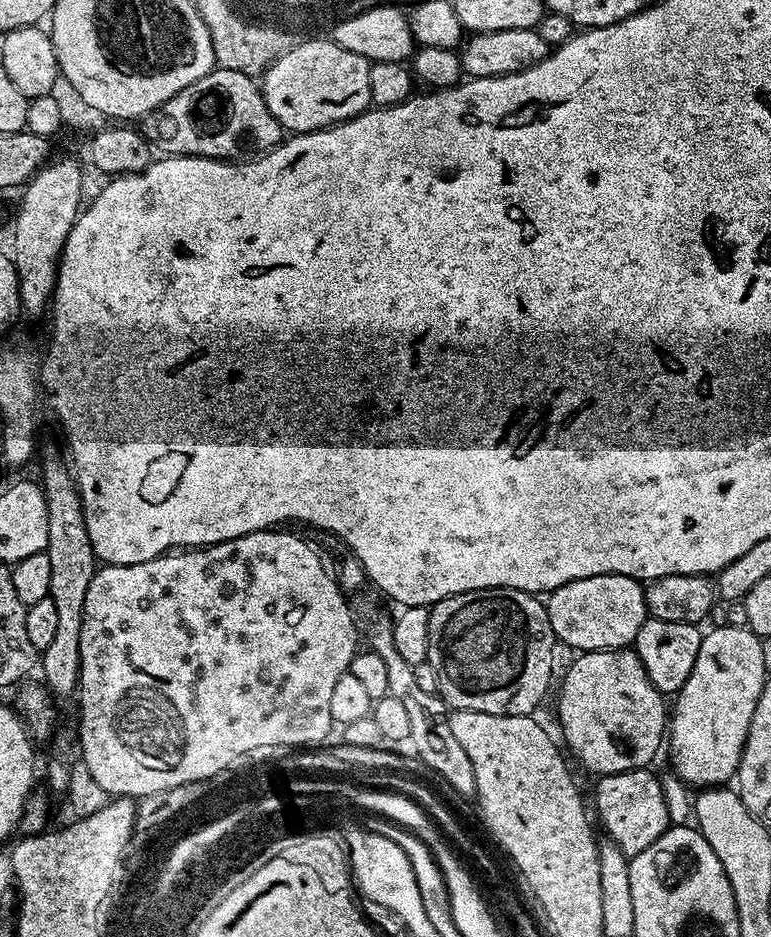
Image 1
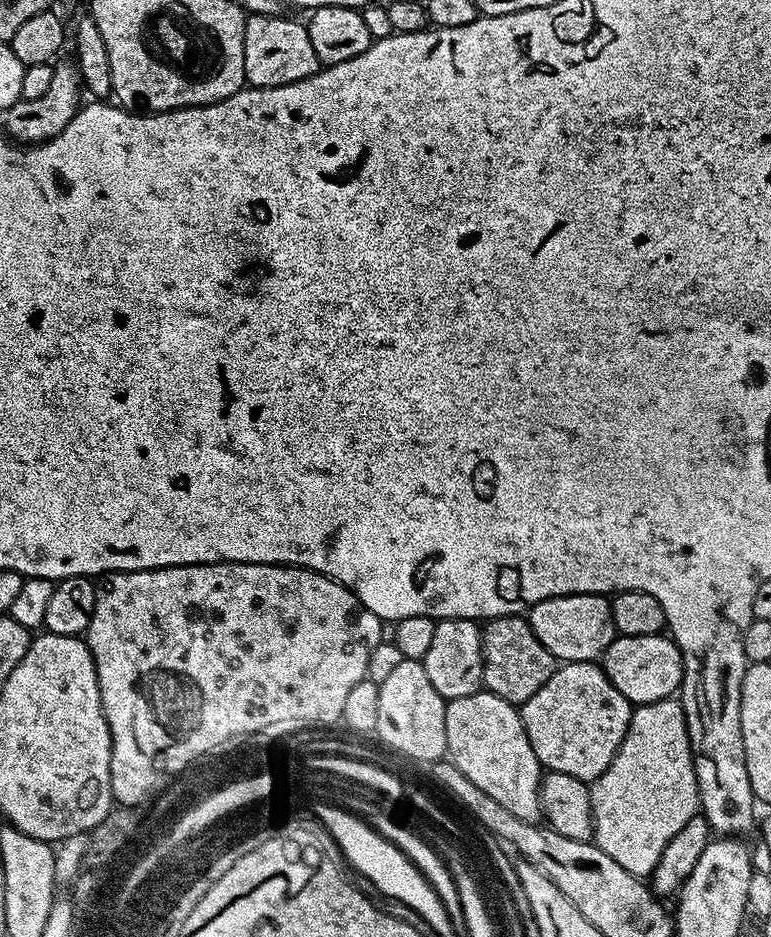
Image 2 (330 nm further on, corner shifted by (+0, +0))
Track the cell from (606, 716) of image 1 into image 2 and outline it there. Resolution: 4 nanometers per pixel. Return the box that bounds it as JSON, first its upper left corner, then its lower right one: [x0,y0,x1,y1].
[518,660,634,782]

